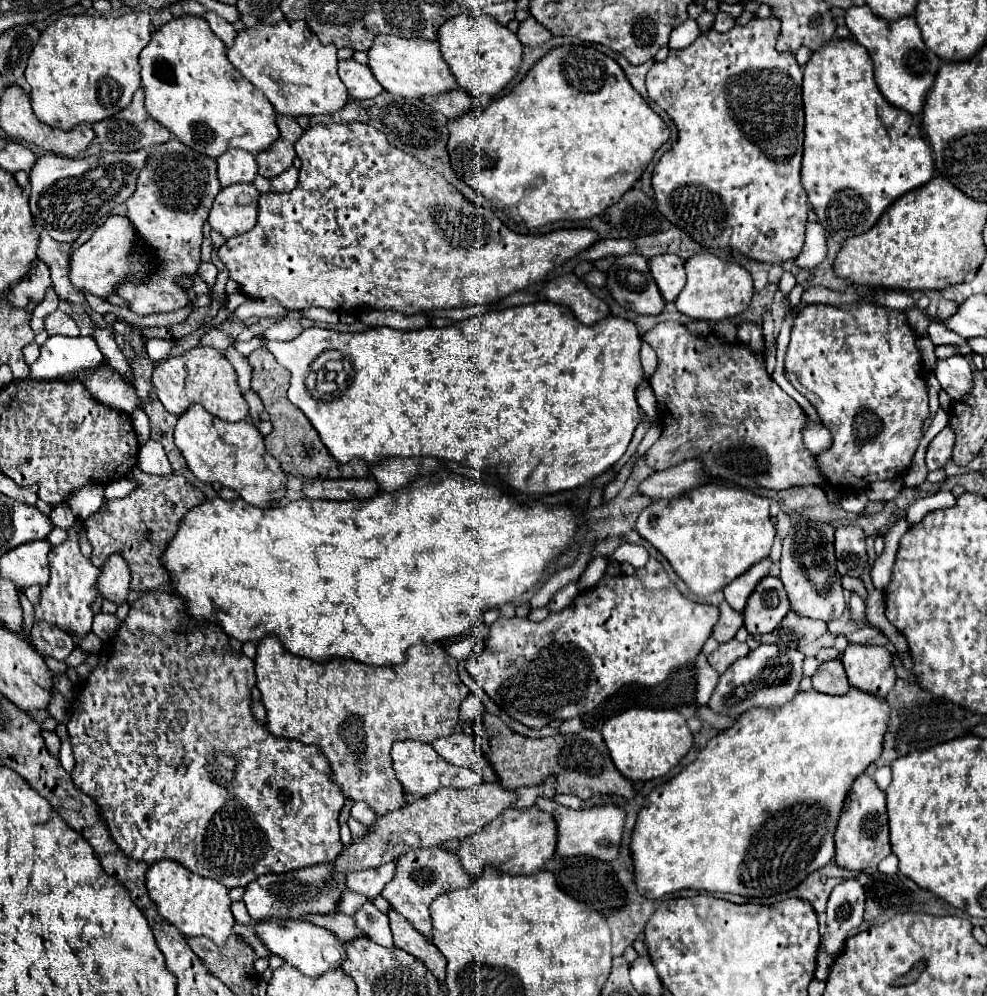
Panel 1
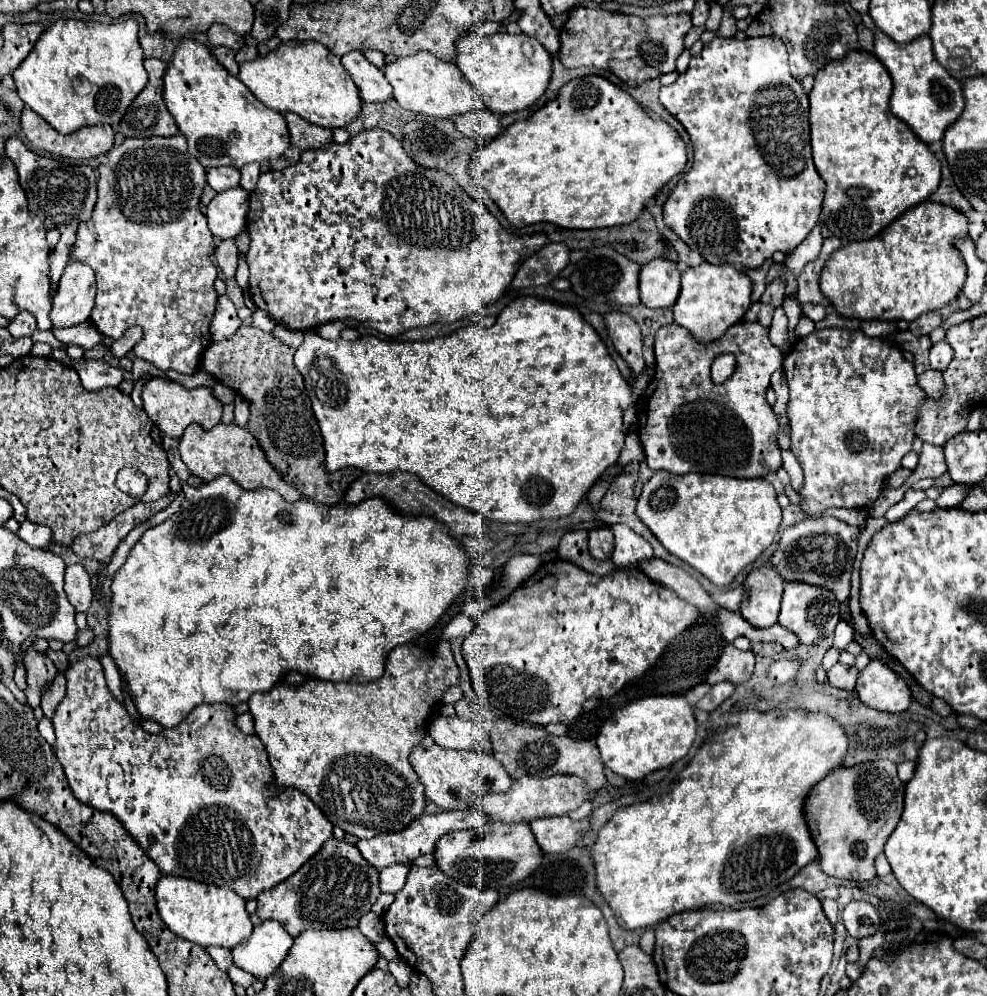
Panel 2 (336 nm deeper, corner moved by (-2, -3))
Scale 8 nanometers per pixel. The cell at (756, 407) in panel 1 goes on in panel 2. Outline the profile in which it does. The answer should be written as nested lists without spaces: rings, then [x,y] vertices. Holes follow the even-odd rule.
[[[738,322],[728,330],[728,334],[724,334],[724,338],[700,344],[686,328],[668,324],[662,326],[654,338],[656,374],[636,400],[638,436],[646,454],[646,464],[652,470],[668,470],[674,474],[702,472],[734,478],[764,478],[766,474],[776,472],[782,466],[776,438],[778,420],[772,406],[766,402],[766,390],[770,386],[770,376],[782,368],[784,354],[770,342],[768,328],[752,322]],[[724,352],[732,352],[736,356],[736,370],[724,384],[714,384],[710,380],[710,364]]]

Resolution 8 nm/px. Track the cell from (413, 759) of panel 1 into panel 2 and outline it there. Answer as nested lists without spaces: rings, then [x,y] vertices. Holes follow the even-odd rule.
[[[424,736],[422,742],[412,750],[410,762],[420,776],[420,782],[424,784],[426,798],[444,810],[470,808],[480,800],[480,796],[506,792],[514,782],[492,754],[474,750],[446,750],[438,746],[430,736]]]

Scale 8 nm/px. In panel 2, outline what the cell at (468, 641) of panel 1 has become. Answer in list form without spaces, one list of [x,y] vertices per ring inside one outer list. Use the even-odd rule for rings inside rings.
[[[456,614],[448,624],[446,624],[446,628],[444,628],[444,638],[446,640],[452,640],[452,638],[456,638],[456,636],[468,636],[470,632],[472,632],[472,628],[474,628],[474,624],[472,624],[472,620],[468,618],[468,616],[464,616],[464,614]]]

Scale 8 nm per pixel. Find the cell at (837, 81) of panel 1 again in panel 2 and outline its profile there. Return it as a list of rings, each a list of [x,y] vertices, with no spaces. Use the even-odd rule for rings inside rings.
[[[852,50],[848,52],[848,56],[836,60],[836,62],[828,62],[828,66],[824,66],[824,70],[820,70],[820,74],[814,76],[814,86],[808,94],[810,98],[810,144],[812,144],[812,156],[814,156],[814,164],[818,174],[822,176],[822,180],[826,182],[826,194],[824,194],[824,204],[822,204],[822,212],[826,216],[826,226],[830,228],[830,232],[842,240],[842,244],[854,242],[854,240],[868,240],[878,236],[890,222],[894,222],[904,210],[928,200],[928,196],[932,192],[936,192],[938,184],[940,184],[940,162],[938,158],[930,152],[930,148],[920,142],[916,138],[916,134],[912,134],[912,130],[890,112],[890,94],[892,94],[892,78],[888,74],[888,70],[884,68],[884,64],[870,52],[864,50]]]

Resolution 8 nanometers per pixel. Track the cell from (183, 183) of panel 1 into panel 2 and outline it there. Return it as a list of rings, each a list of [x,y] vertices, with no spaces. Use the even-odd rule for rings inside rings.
[[[182,134],[178,136],[170,136],[170,138],[126,138],[124,144],[114,146],[108,154],[108,164],[100,164],[98,166],[98,200],[92,212],[92,218],[88,222],[80,222],[78,230],[76,230],[76,242],[70,246],[70,260],[74,262],[86,262],[94,274],[96,274],[96,298],[94,298],[94,308],[90,314],[90,320],[94,324],[94,328],[104,334],[110,336],[112,340],[118,340],[128,328],[132,326],[140,326],[144,330],[142,340],[132,348],[134,356],[152,362],[158,370],[176,370],[180,374],[194,374],[200,370],[200,362],[204,356],[204,350],[212,344],[210,338],[210,322],[216,310],[216,302],[218,302],[218,294],[214,290],[214,280],[218,276],[218,270],[212,262],[212,252],[214,252],[214,242],[212,242],[212,234],[208,230],[206,218],[200,212],[200,196],[206,184],[206,170],[204,166],[188,152],[186,148],[186,138]]]

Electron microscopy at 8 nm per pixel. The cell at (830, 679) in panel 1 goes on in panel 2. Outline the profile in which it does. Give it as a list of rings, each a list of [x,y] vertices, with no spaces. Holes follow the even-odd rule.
[[[838,662],[828,670],[828,684],[844,690],[854,690],[856,674],[856,666],[844,666]]]

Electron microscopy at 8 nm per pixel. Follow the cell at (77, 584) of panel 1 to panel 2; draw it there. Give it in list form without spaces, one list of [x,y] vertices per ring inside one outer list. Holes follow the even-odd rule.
[[[24,520],[18,528],[18,538],[24,540],[28,546],[32,548],[46,548],[52,544],[52,532],[46,526],[40,524],[32,524],[28,520]]]

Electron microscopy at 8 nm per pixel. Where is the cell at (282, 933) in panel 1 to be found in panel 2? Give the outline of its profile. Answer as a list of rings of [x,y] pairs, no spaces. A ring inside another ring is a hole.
[[[262,922],[244,942],[232,948],[234,966],[258,978],[268,978],[286,958],[292,942],[294,938],[278,922]]]

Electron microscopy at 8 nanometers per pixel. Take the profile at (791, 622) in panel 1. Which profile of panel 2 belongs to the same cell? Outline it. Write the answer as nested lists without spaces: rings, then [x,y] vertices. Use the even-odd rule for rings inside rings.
[[[756,642],[750,646],[750,650],[758,656],[766,656],[766,658],[772,658],[776,654],[780,654],[784,648],[780,644],[774,644],[774,642]]]

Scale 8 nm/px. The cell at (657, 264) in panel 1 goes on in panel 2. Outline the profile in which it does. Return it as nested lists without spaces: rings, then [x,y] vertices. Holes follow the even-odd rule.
[[[656,258],[640,270],[640,302],[648,308],[670,308],[680,292],[676,262]]]

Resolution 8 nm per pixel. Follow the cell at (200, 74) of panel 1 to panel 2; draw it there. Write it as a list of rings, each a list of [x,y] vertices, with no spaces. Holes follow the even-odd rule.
[[[182,40],[164,76],[164,100],[180,132],[188,140],[188,152],[202,166],[242,168],[250,162],[280,158],[290,146],[290,134],[282,114],[266,108],[234,76],[212,58],[212,52],[196,42]]]

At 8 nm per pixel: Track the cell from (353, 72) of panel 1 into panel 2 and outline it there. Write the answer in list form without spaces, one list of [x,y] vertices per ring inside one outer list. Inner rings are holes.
[[[360,50],[344,54],[342,64],[358,86],[364,102],[384,102],[392,98],[392,86],[388,84],[384,72],[370,64]]]

